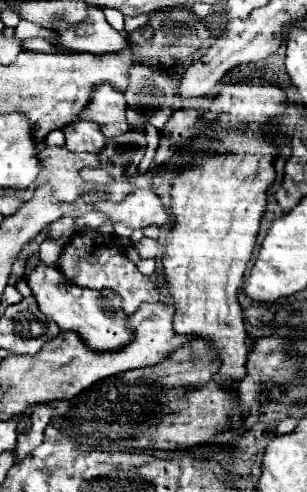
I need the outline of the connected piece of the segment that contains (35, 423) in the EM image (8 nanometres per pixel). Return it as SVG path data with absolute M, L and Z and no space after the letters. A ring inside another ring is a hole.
M39 403L39 405L33 405L31 407L33 411L31 411L31 415L29 415L29 423L31 423L31 431L29 433L43 433L43 429L49 425L49 421L51 421L51 407L49 405L43 405L43 403Z

